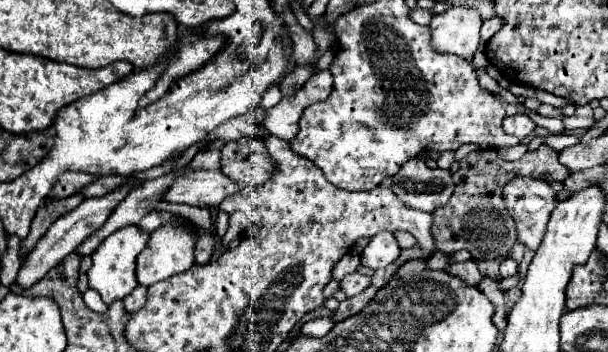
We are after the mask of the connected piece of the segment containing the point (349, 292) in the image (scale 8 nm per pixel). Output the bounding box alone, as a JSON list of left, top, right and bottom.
[342,272,372,298]

